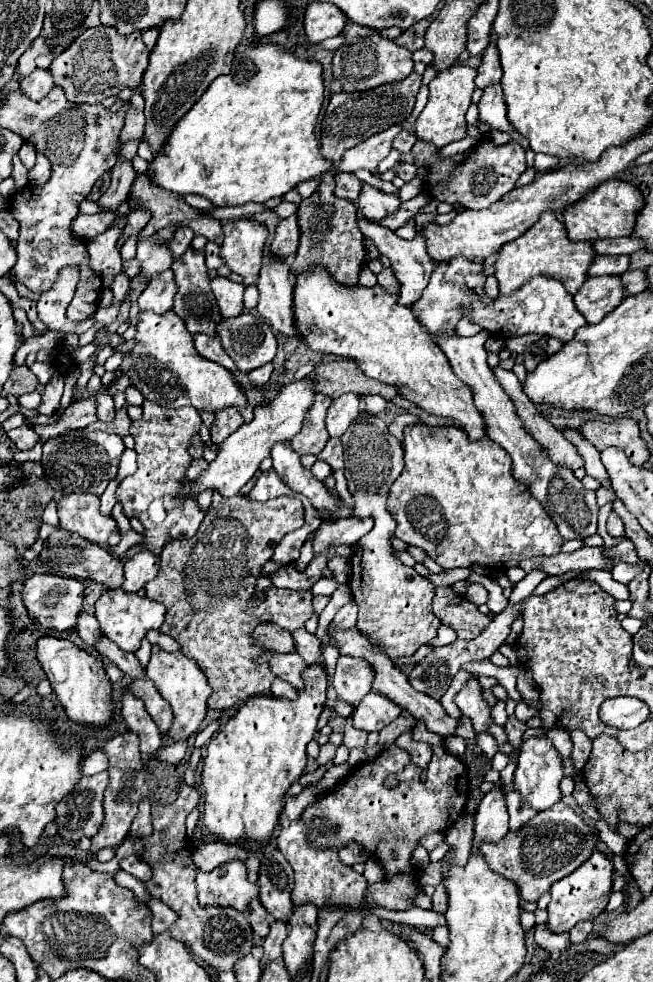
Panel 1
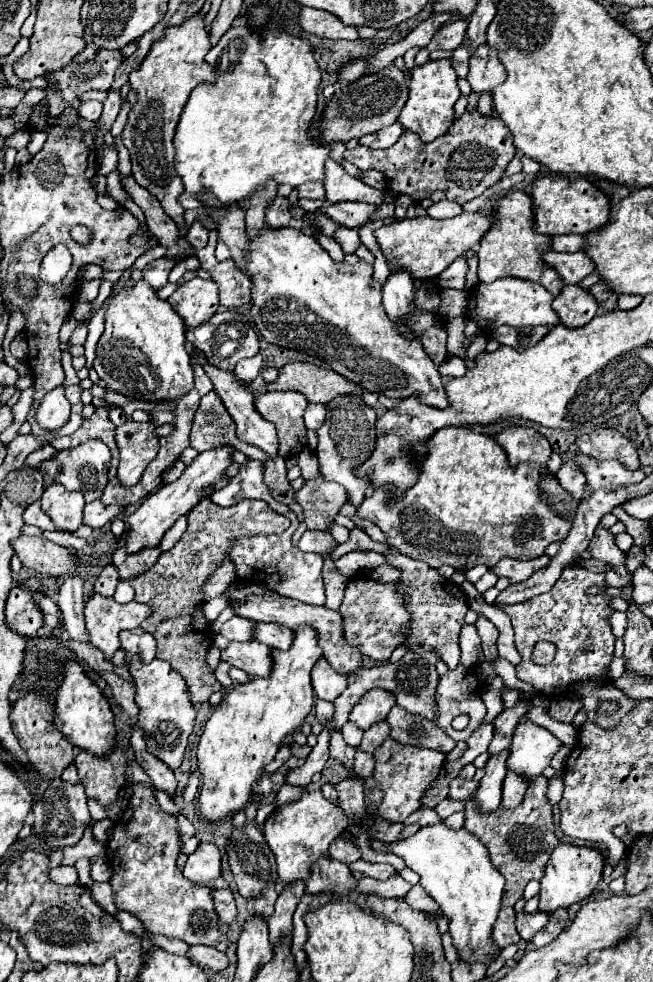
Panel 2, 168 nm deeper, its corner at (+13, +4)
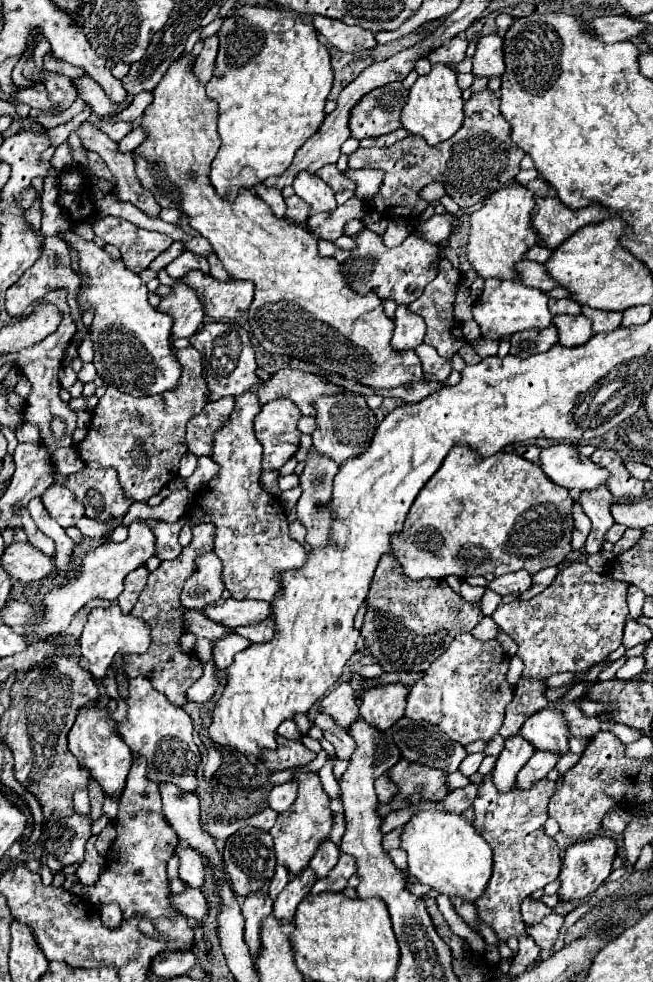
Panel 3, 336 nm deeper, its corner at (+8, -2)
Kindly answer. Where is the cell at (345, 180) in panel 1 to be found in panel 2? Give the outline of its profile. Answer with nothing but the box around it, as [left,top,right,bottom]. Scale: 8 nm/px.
[298,181,324,199]

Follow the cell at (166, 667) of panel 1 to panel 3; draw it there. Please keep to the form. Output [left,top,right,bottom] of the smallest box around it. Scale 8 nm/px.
[119,675,201,791]

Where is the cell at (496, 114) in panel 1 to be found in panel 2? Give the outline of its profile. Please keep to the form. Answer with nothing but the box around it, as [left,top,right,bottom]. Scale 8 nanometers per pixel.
[468,45,506,91]

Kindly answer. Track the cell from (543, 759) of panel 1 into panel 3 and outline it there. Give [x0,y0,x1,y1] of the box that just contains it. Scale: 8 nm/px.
[521,705,567,755]

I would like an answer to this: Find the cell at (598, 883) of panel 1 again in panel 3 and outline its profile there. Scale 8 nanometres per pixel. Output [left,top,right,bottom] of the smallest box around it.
[557,837,615,901]

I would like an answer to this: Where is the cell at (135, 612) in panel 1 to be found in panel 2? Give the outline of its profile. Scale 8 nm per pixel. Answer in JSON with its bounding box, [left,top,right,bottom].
[84,595,150,659]

